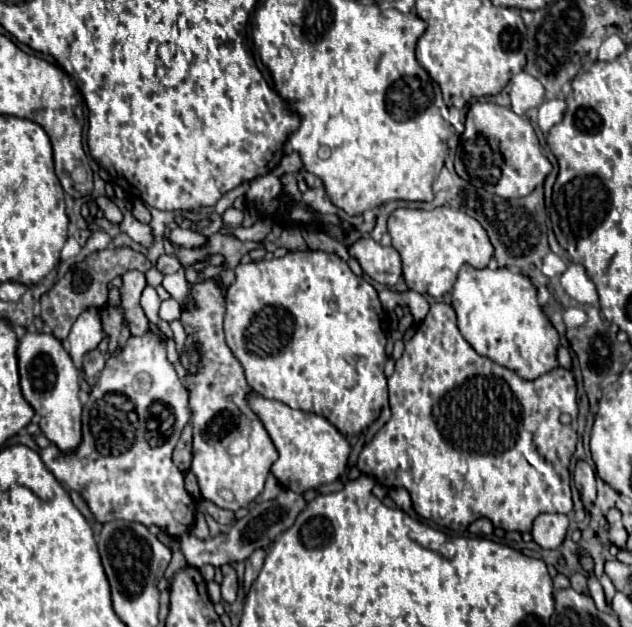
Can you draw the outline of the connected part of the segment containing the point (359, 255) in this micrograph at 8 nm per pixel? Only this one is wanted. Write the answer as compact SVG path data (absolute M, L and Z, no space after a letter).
M371 237L357 239L349 245L349 255L355 257L361 269L377 283L393 287L401 279L401 259L393 247L383 247Z

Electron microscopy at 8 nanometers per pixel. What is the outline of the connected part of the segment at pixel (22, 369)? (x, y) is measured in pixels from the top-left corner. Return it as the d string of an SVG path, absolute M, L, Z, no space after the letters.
M25 333L17 345L19 385L27 403L39 417L43 435L61 451L73 451L81 443L81 401L79 401L79 371L75 369L63 343L51 333Z

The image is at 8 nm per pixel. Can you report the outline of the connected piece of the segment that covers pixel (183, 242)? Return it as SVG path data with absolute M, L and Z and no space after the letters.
M175 227L169 231L169 239L181 247L195 247L195 245L201 245L207 237L199 235L197 231L191 231L191 229L181 229L181 227Z

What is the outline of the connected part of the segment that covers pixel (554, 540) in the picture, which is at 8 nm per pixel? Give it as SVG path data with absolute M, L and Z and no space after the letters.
M541 513L533 521L533 541L543 549L557 549L567 533L569 519L561 513Z

